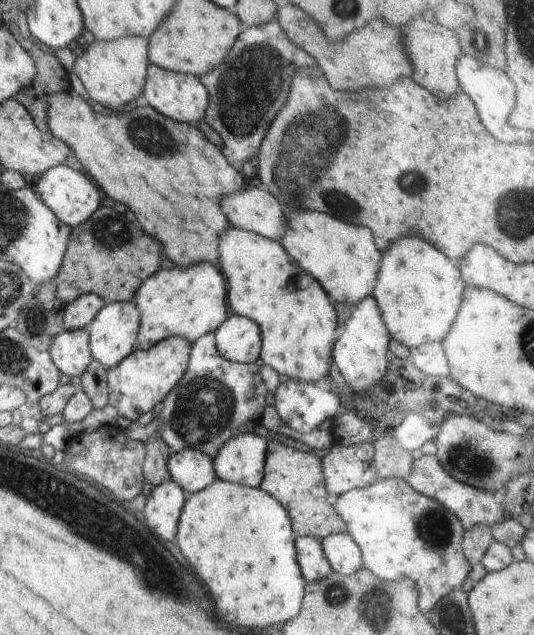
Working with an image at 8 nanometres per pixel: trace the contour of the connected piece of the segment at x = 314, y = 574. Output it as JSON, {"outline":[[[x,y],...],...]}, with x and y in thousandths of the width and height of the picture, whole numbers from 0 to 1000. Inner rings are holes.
{"outline":[[[560,844],[554,847],[556,887],[566,899],[569,913],[579,917],[603,913],[622,901],[603,854],[586,844]]]}

